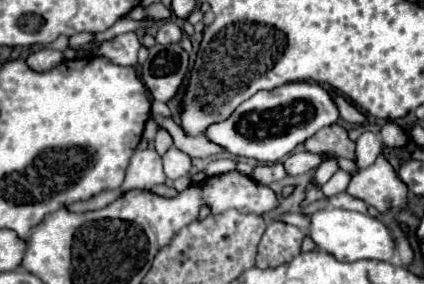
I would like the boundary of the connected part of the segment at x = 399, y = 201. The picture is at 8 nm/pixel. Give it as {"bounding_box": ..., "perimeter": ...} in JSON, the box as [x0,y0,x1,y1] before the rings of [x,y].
{"bounding_box":[347,155,407,213],"perimeter":[[[379,155],[379,161],[367,169],[359,169],[347,187],[347,193],[355,199],[365,201],[379,213],[387,209],[403,209],[407,203],[407,187],[399,181],[393,167]]]}

